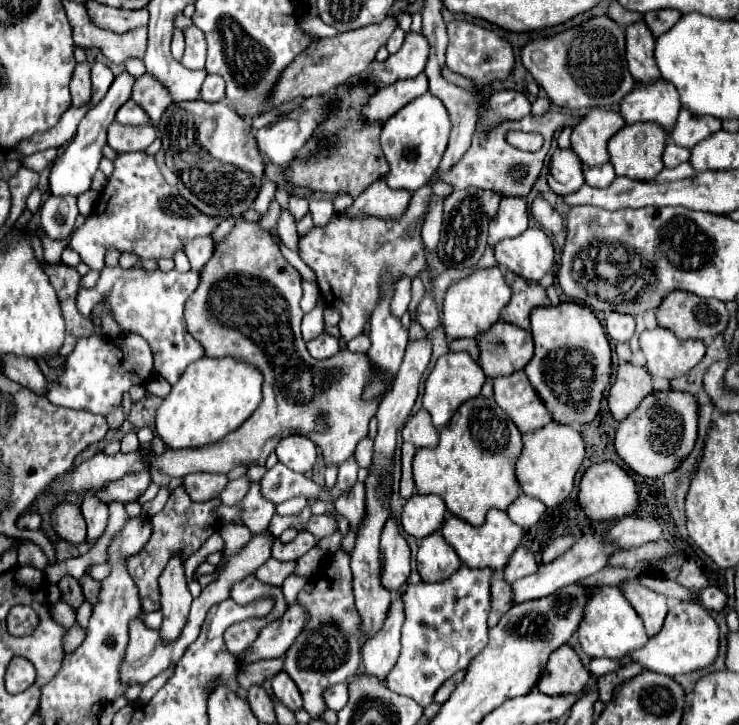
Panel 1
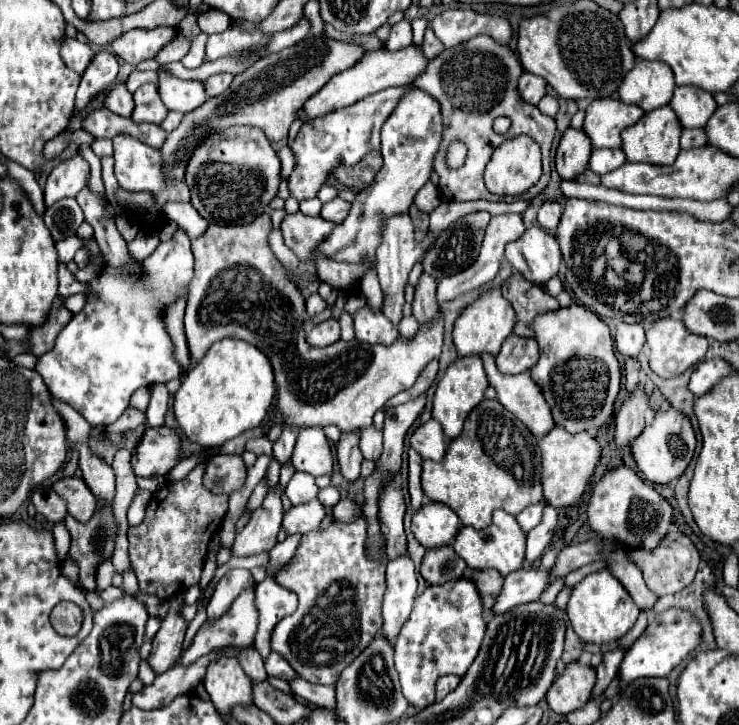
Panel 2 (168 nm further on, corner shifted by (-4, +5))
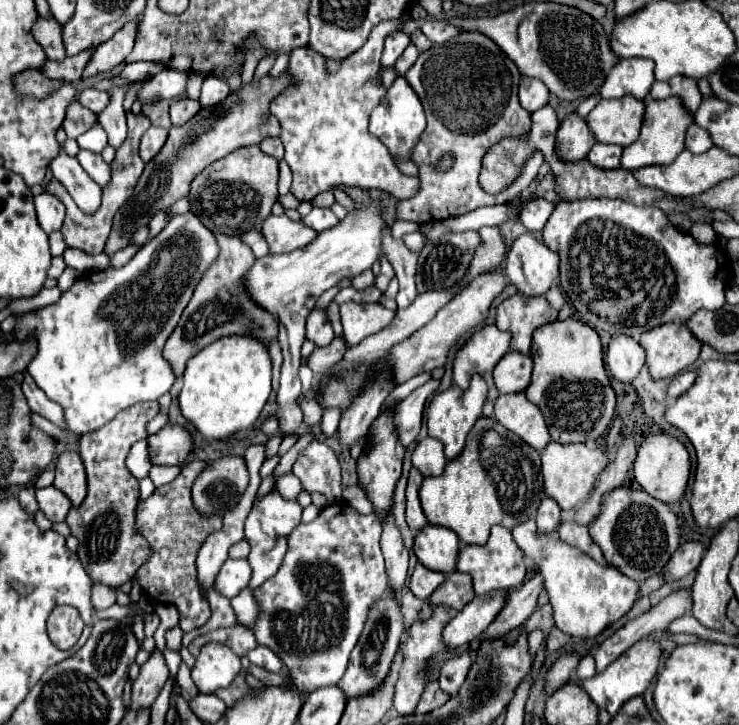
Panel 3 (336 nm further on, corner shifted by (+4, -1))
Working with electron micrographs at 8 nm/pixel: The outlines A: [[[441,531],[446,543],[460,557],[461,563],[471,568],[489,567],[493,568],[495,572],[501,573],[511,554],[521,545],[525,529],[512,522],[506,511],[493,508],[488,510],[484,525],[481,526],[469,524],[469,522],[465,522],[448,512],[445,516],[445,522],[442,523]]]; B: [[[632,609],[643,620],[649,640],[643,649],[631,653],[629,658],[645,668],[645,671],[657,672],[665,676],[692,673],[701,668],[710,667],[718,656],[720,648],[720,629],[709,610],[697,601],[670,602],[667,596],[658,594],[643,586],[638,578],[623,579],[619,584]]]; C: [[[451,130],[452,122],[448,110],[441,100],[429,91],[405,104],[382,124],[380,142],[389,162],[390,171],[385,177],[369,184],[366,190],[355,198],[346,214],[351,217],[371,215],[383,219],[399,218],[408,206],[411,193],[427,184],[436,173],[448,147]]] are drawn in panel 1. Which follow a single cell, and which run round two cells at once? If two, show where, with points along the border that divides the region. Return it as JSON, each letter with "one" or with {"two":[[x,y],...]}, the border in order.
{"A":"one","B":{"two":[[670,603],[660,629],[654,636],[649,638]]},"C":{"two":[[385,176],[385,181],[390,186],[408,189],[411,192]]}}

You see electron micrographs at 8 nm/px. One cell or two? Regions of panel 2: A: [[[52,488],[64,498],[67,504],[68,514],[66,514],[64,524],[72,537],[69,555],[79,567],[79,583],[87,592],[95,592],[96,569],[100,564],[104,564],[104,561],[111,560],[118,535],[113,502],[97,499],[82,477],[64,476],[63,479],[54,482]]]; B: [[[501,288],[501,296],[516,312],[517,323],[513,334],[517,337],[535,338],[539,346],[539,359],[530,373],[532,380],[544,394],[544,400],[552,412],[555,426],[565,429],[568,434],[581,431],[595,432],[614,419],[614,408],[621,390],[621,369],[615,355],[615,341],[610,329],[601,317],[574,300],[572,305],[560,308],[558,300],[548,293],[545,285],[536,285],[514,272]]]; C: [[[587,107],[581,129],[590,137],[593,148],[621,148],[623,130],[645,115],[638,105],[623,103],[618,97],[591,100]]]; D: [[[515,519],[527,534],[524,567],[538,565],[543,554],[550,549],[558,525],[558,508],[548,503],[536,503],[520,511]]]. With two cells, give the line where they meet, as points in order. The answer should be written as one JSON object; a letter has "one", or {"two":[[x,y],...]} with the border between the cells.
{"A":{"two":[[98,499],[93,513],[88,520],[81,521],[68,514]]},"B":{"two":[[560,308],[541,313],[534,319],[535,337]]},"C":"one","D":{"two":[[544,503],[539,521],[527,534]]}}

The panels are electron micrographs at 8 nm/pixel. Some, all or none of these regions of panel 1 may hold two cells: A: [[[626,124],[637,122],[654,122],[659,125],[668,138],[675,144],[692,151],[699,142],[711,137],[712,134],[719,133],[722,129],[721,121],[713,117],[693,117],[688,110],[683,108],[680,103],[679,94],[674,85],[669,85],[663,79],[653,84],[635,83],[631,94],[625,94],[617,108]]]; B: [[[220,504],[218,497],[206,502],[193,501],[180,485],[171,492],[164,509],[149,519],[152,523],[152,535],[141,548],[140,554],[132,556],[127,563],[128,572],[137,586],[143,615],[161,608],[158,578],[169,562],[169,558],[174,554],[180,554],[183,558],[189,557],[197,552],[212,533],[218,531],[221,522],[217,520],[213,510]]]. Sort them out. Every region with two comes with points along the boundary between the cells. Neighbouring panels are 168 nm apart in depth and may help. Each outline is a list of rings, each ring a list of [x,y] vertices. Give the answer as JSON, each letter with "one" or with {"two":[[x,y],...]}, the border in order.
{"A":{"two":[[682,107],[675,122],[668,136]]},"B":"one"}

